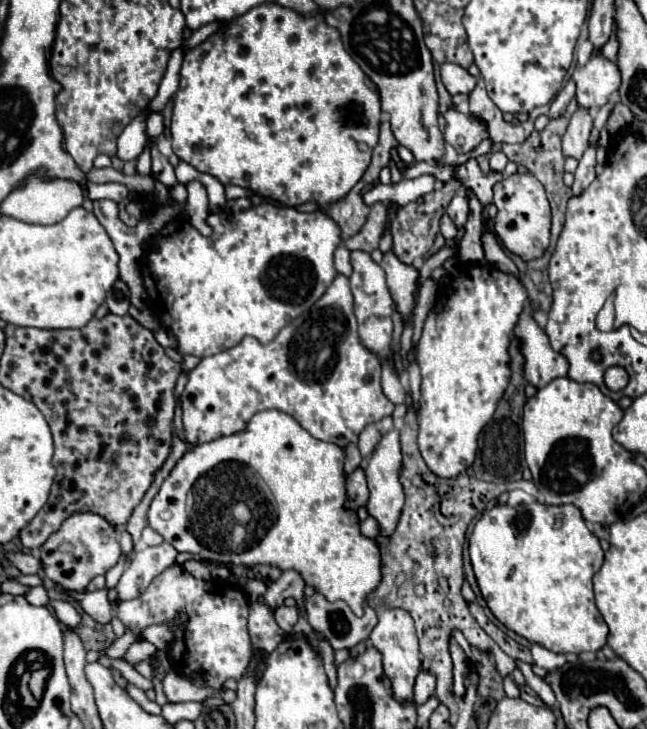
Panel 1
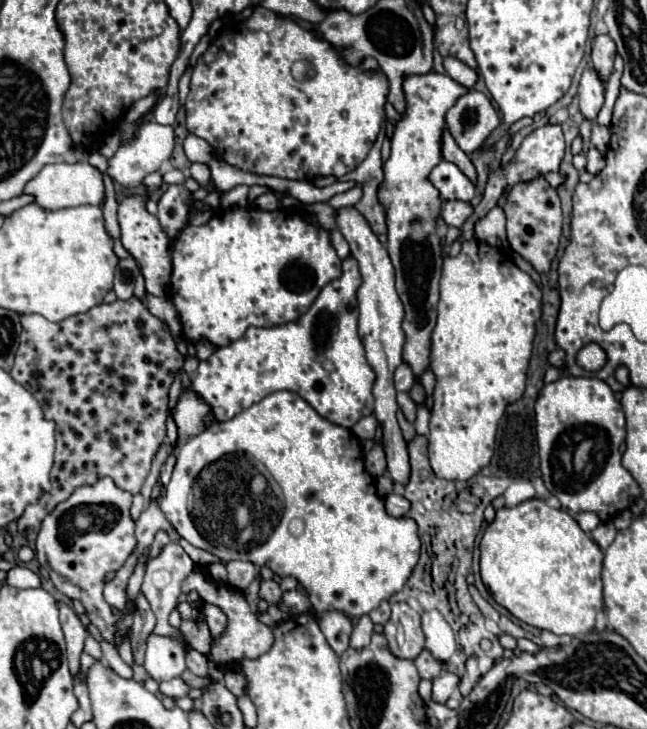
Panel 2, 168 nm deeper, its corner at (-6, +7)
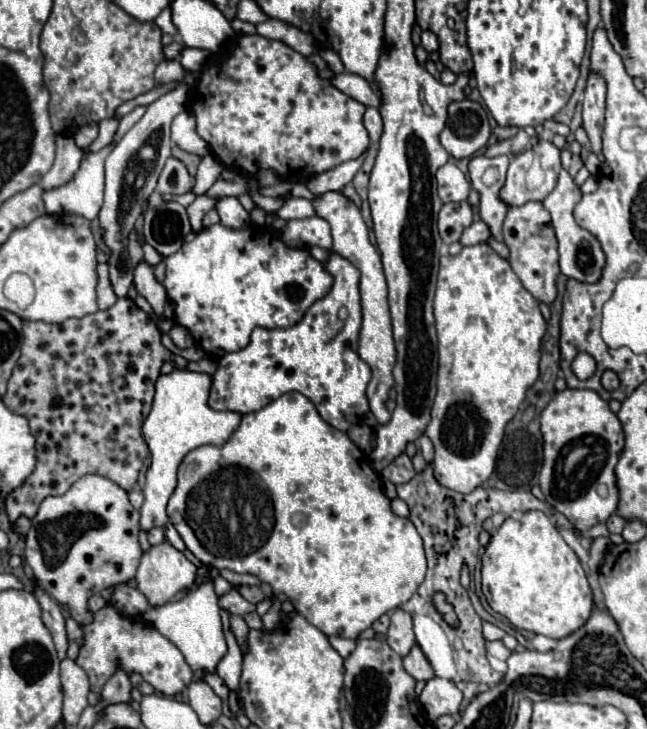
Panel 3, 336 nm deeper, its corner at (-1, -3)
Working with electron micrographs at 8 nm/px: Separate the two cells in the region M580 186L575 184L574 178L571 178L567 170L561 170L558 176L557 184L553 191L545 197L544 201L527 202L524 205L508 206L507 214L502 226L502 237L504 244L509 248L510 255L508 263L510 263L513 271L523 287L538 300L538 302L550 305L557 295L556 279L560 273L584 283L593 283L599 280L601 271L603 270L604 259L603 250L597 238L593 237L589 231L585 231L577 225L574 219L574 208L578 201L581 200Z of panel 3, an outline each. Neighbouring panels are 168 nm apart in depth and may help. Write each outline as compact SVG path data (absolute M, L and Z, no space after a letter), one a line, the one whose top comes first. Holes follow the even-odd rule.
M561 170L555 188L542 203L551 214L553 228L557 235L560 273L567 278L593 283L599 280L606 260L597 238L593 237L589 231L579 227L574 219L574 208L581 200L581 196L580 186L575 184L574 178L571 178L567 170Z
M541 201L508 206L502 226L504 244L509 248L510 263L523 287L538 300L550 305L557 295L556 279L560 274L558 240L551 214Z

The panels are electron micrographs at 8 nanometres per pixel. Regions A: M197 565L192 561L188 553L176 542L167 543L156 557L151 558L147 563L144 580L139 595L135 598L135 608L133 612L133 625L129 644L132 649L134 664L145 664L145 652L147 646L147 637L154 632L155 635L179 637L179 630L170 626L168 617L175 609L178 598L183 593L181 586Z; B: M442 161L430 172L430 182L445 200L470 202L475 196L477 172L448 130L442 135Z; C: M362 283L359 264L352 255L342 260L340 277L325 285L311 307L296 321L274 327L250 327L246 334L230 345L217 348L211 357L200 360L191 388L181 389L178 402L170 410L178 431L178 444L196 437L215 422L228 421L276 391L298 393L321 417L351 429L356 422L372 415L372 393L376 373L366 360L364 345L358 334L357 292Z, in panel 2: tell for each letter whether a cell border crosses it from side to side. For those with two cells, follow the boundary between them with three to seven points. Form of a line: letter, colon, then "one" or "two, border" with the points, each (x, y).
A: two, border (140, 591), (150, 606), (156, 620), (153, 631)
B: two, border (443, 158), (453, 162), (475, 183)
C: two, border (190, 388), (211, 408), (215, 421)

